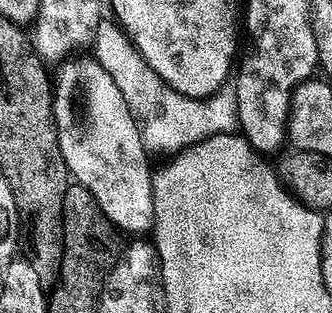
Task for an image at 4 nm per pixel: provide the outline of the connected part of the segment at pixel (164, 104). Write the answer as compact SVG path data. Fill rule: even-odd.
M102 19L98 23L95 49L95 61L106 71L106 75L110 75L110 79L114 79L118 91L122 91L122 99L126 99L126 107L130 107L130 115L134 115L138 123L142 143L149 154L175 155L202 139L219 133L231 133L237 128L236 95L231 88L221 88L205 98L189 97L178 92L152 70L115 20Z

